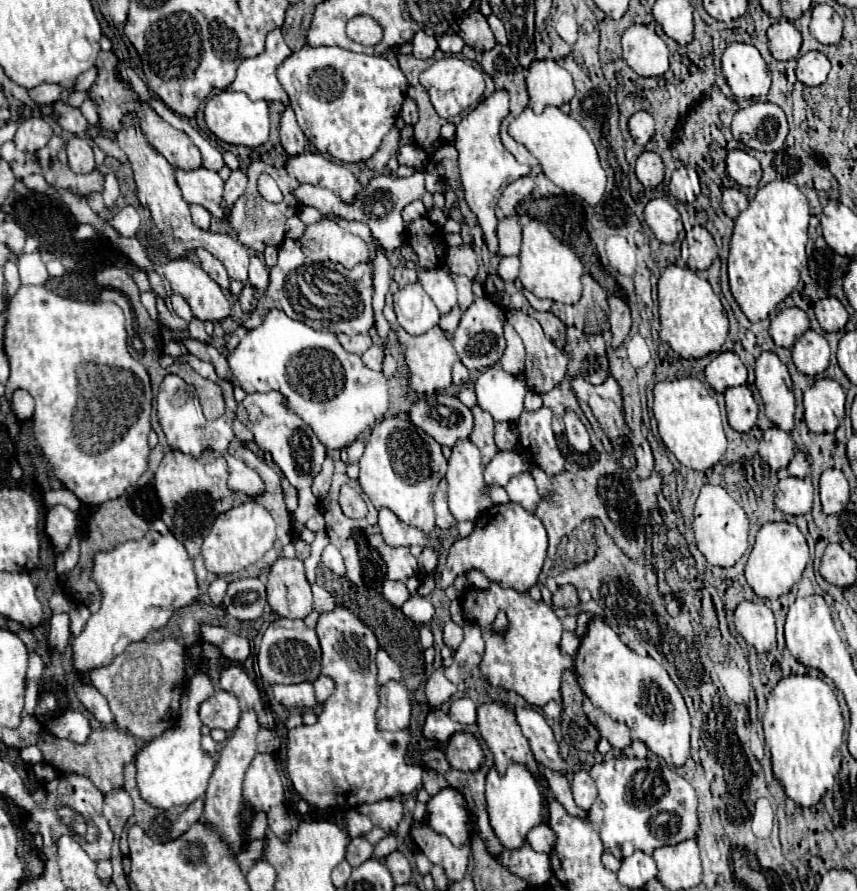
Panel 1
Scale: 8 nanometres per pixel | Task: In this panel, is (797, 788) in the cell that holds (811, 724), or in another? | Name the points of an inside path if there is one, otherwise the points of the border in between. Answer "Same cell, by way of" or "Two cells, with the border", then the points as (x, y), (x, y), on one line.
Same cell, by way of (811, 776)

